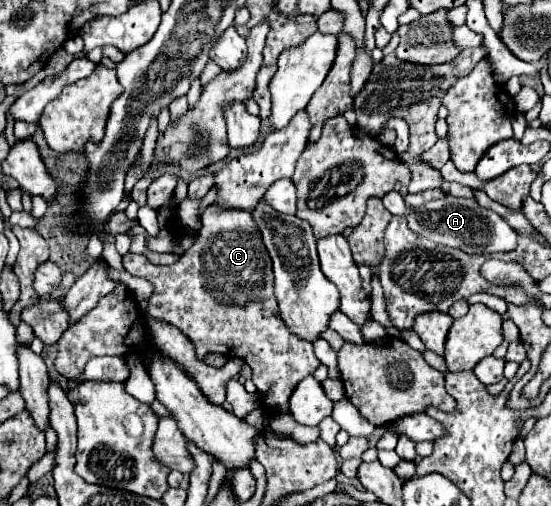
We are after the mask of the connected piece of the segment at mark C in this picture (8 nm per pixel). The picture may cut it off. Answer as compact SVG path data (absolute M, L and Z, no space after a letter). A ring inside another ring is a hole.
M207 207L201 217L201 231L197 243L181 255L175 265L157 267L145 255L127 253L123 257L123 267L137 277L145 277L153 283L155 293L149 299L147 315L155 321L169 323L177 327L189 341L195 345L197 359L201 361L207 353L221 353L221 349L229 349L229 357L239 357L249 363L253 371L253 383L261 393L263 407L267 411L289 413L289 397L297 383L315 373L319 367L319 359L313 353L311 343L303 343L303 339L295 339L283 327L283 319L279 319L279 307L273 293L273 267L271 257L263 245L259 225L253 215L247 211L215 211L215 207Z

